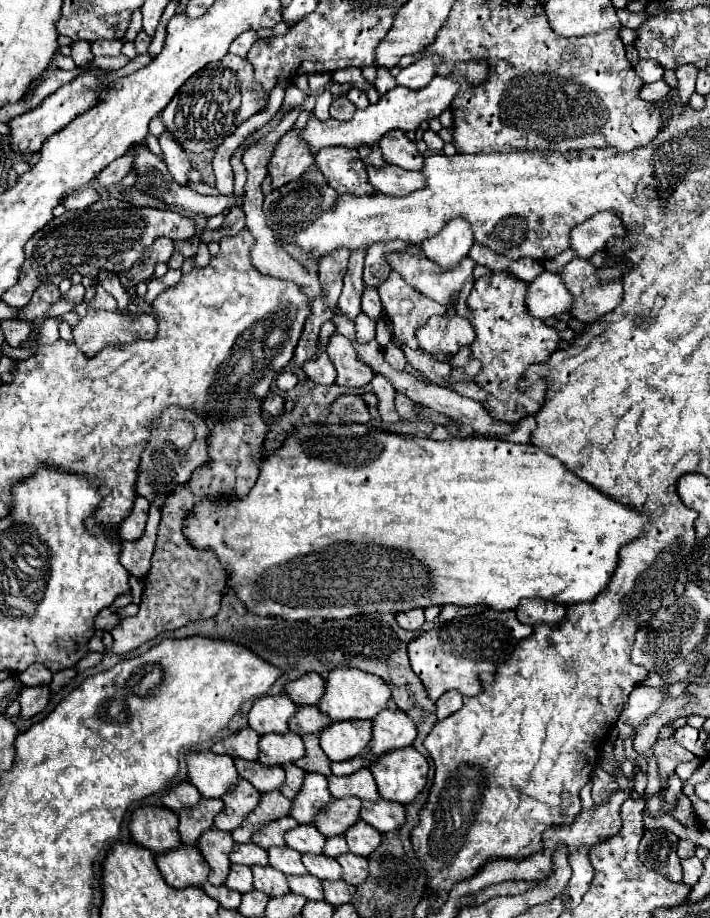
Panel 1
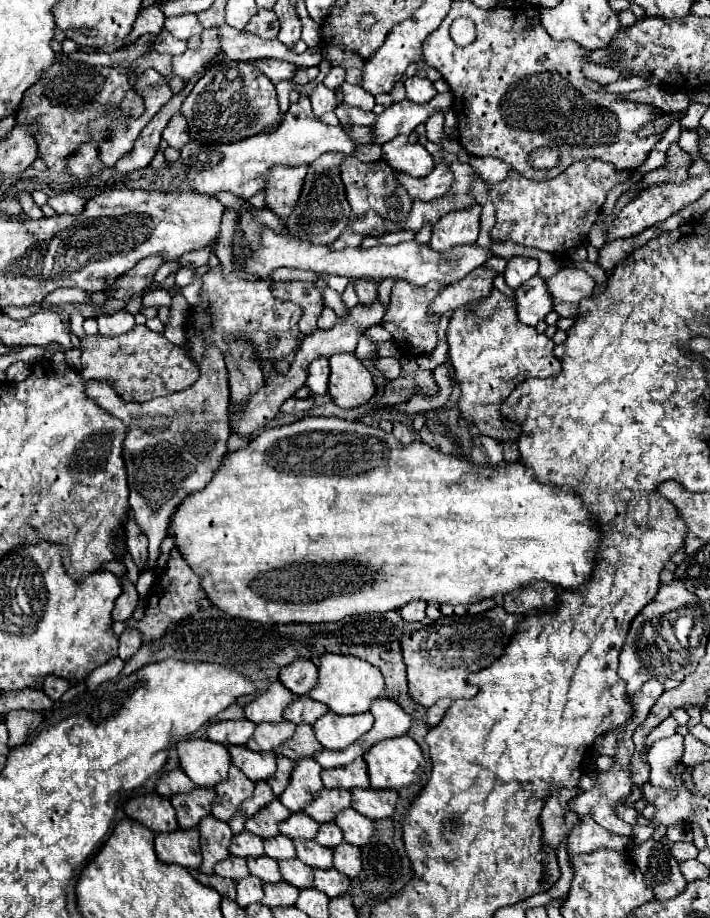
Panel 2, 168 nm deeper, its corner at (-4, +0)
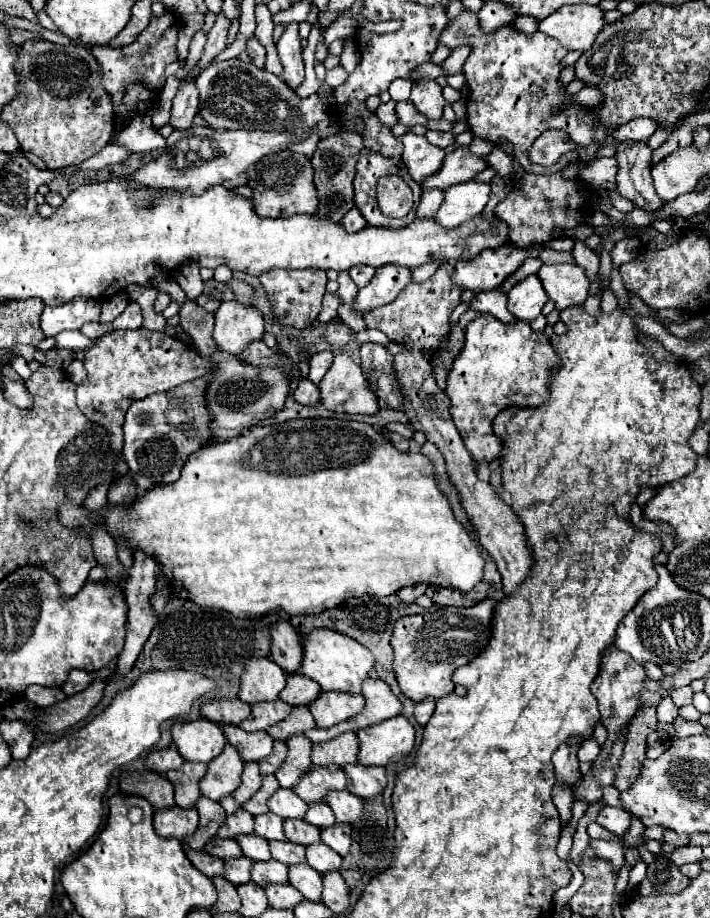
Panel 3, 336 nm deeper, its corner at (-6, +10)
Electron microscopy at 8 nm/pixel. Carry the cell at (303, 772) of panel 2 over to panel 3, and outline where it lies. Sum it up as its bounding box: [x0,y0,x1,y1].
[274,734,312,788]

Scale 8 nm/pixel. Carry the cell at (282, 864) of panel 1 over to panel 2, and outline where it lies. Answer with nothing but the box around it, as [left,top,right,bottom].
[264,836,296,862]

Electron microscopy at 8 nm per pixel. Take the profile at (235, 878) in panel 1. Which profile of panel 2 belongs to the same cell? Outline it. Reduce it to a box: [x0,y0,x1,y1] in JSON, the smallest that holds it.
[216,856,250,882]

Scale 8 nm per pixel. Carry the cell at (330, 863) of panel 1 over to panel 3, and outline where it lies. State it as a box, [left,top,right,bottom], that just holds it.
[284,820,320,846]

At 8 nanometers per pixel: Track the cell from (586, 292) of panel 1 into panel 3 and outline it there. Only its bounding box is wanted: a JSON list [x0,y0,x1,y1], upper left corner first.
[538,264,590,310]

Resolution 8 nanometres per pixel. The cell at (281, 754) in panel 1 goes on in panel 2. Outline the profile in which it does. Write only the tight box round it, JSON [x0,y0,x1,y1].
[248,722,296,752]

